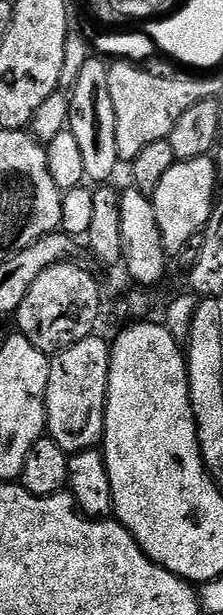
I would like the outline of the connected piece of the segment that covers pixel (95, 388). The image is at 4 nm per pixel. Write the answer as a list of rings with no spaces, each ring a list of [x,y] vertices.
[[[100,334],[82,338],[82,342],[74,342],[74,346],[51,357],[50,382],[44,403],[48,411],[46,432],[63,452],[85,452],[103,445],[111,357],[109,341],[104,341]]]

